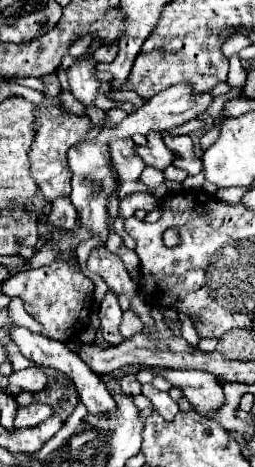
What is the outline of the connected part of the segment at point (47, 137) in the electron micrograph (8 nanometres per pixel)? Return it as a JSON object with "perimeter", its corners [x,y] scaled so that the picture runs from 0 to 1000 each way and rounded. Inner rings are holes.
{"perimeter":[[[216,156],[169,165],[169,173],[176,173],[184,195],[176,195],[176,216],[137,233],[137,259],[153,263],[153,276],[145,276],[137,306],[114,323],[114,345],[122,345],[129,383],[145,388],[176,426],[192,435],[208,435],[231,422],[271,422],[271,413],[278,413],[278,370],[271,370],[271,353],[255,345],[255,332],[263,332],[271,315],[286,315],[294,306],[310,306],[341,293],[341,285],[365,276],[365,268],[357,268],[357,255],[271,246],[263,238],[247,238],[224,225],[224,199],[239,195],[239,182],[231,182],[231,169],[224,169]]]}

